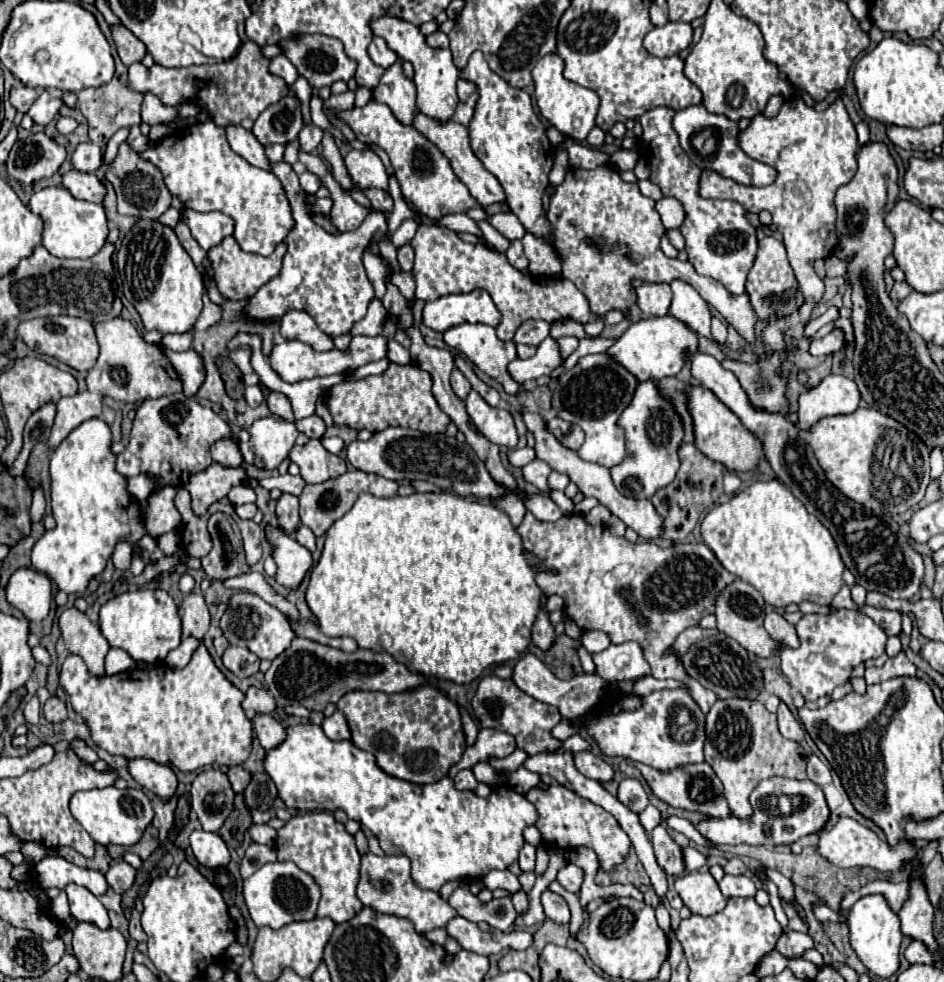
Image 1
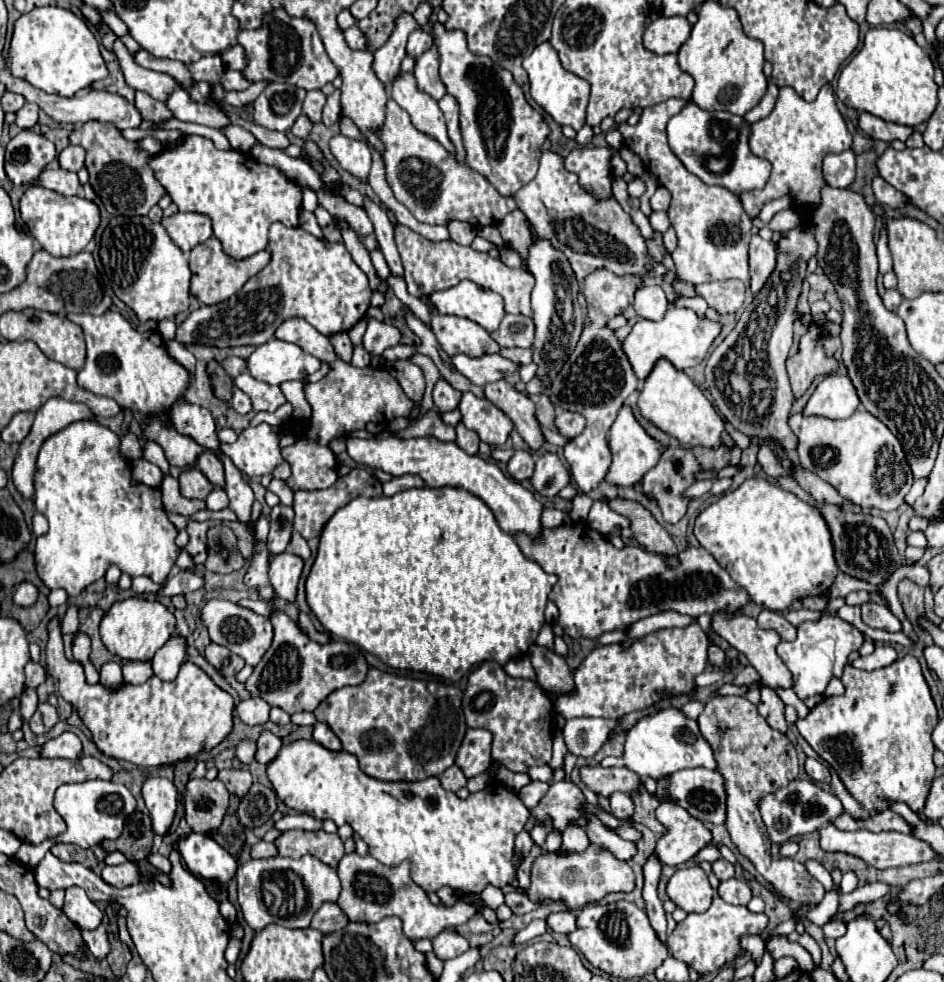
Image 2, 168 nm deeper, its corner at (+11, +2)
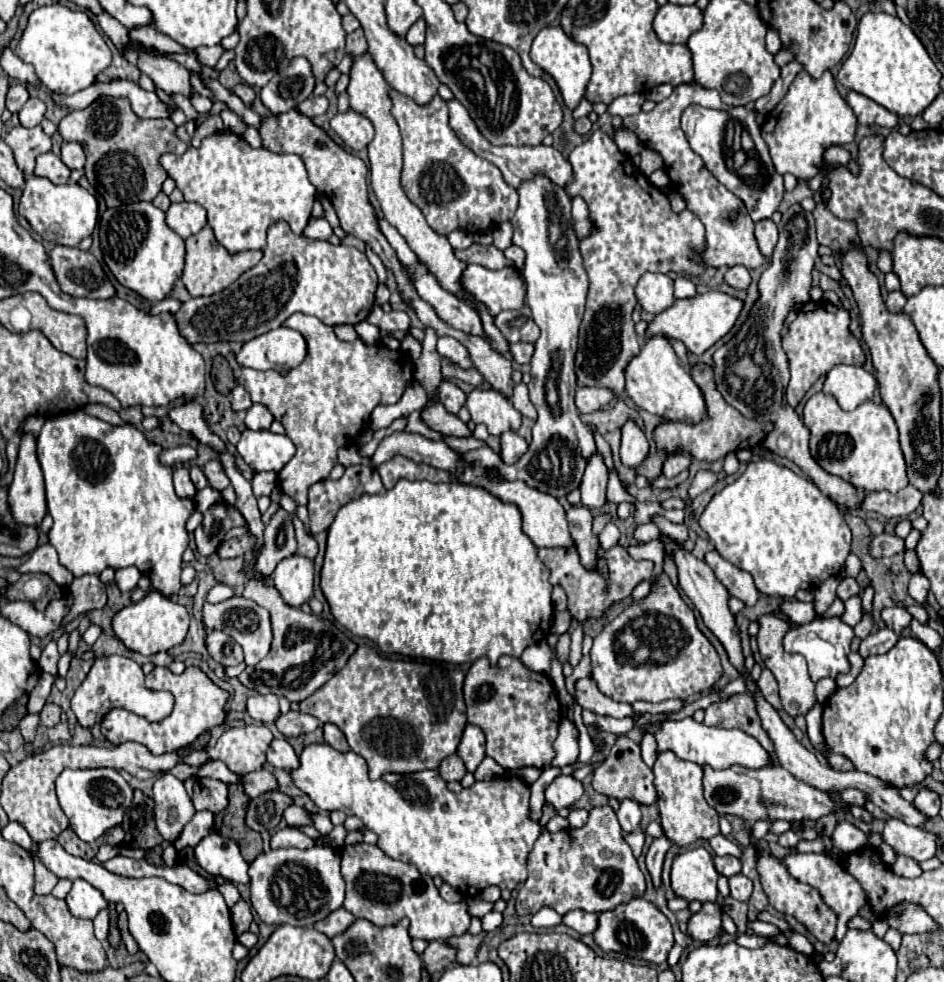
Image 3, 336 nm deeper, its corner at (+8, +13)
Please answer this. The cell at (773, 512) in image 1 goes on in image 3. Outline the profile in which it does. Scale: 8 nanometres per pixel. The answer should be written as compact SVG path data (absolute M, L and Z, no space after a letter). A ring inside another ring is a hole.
M772 460L750 462L740 478L726 484L708 502L698 522L724 560L744 572L750 572L756 588L762 594L776 598L794 598L800 588L818 588L826 578L842 572L844 560L850 554L852 536L838 506L828 496L822 496L814 482L794 474L790 468L778 466Z

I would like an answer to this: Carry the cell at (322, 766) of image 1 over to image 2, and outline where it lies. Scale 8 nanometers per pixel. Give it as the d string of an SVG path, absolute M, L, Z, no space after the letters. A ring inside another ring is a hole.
M305 739L283 745L279 755L267 765L267 775L275 793L285 801L287 807L307 813L319 821L331 819L337 827L349 823L353 831L359 833L369 845L369 853L387 867L397 867L403 861L409 861L411 879L427 893L447 885L459 897L465 897L471 893L481 893L487 885L501 889L517 879L517 865L513 863L515 837L525 827L531 813L519 795L505 789L501 783L491 783L487 789L477 791L463 801L455 793L445 791L437 777L411 783L377 781L359 769L355 755L343 751L333 753L319 743Z

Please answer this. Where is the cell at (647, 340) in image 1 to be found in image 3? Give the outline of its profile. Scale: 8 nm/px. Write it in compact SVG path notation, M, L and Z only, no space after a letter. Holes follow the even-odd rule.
M706 292L706 294L692 296L692 298L676 300L672 308L656 314L654 320L648 324L646 340L652 336L674 338L674 340L684 342L688 352L700 356L734 326L740 310L742 310L742 300L736 300L722 292Z

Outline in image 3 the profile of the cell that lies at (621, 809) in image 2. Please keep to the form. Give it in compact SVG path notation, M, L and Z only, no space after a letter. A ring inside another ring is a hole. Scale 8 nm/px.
M620 800L618 822L624 832L634 832L640 826L640 804L636 800Z

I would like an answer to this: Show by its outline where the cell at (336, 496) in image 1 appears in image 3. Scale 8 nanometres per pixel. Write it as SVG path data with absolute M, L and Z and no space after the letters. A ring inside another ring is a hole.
M356 464L356 466L348 466L344 476L340 480L322 480L318 484L312 484L310 490L308 490L308 518L310 518L310 532L312 534L318 534L318 532L324 532L330 528L330 524L334 522L334 516L338 512L340 506L348 504L350 500L356 500L360 498L362 494L380 494L384 492L384 484L378 476L378 472L370 466L364 466L364 464Z

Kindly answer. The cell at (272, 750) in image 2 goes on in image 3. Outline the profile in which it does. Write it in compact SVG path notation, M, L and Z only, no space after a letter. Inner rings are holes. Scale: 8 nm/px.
M274 738L268 748L268 762L274 768L292 770L298 766L298 756L286 738Z

